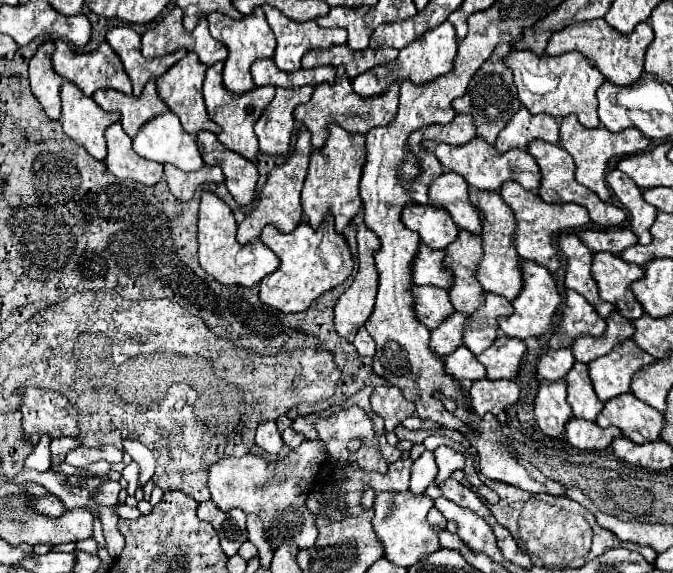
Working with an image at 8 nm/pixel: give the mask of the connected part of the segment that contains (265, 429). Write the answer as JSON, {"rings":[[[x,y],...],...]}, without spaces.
{"rings":[[[265,422],[257,428],[257,434],[255,434],[255,442],[259,448],[263,448],[265,452],[269,454],[279,454],[281,448],[283,448],[283,440],[281,440],[281,434],[275,426],[275,422]]]}

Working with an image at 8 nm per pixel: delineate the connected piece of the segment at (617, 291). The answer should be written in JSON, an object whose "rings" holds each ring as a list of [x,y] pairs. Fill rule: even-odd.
{"rings":[[[597,252],[593,254],[591,276],[599,286],[599,294],[605,302],[611,302],[621,316],[635,320],[643,314],[643,308],[631,292],[631,282],[643,276],[643,268],[637,264],[627,264],[615,254]]]}

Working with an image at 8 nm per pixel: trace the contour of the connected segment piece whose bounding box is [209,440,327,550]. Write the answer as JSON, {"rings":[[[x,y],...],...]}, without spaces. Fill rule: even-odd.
{"rings":[[[319,440],[303,442],[281,460],[265,460],[257,454],[245,454],[243,458],[221,458],[209,468],[211,500],[221,510],[239,508],[245,514],[259,516],[269,532],[267,540],[273,550],[277,550],[283,542],[291,542],[299,550],[307,550],[315,546],[319,536],[315,516],[307,508],[307,496],[313,490],[315,478],[325,460],[327,450]]]}

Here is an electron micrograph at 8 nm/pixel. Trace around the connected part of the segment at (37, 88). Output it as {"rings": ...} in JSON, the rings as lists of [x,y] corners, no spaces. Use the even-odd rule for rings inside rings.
{"rings":[[[49,38],[39,46],[39,50],[29,62],[29,82],[31,82],[31,92],[45,108],[45,114],[51,120],[57,120],[61,116],[59,90],[61,90],[63,78],[53,70],[53,64],[51,64],[53,46],[55,44]]]}

